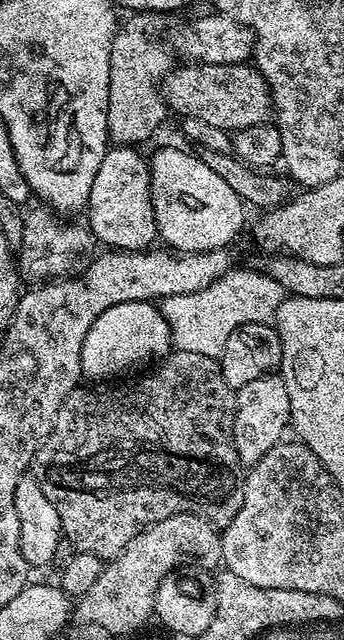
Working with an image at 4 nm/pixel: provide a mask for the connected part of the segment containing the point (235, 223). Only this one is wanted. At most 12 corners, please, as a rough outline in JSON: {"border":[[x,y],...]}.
{"border":[[195,151],[150,156],[169,249],[219,252],[246,204]]}

